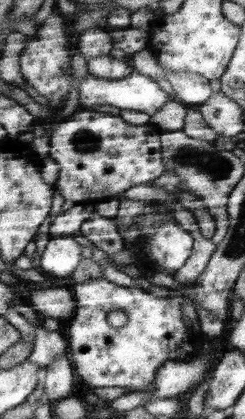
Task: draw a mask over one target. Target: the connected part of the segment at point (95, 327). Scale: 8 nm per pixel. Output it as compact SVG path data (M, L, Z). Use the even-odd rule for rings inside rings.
M104 278L69 285L75 298L75 311L68 326L68 357L78 372L78 376L90 386L110 388L120 386L136 392L147 392L148 385L155 382L158 370L168 361L186 361L196 356L196 351L202 345L202 334L190 332L182 318L182 291L166 290L168 296L158 298L150 292L144 292L141 287L124 287L114 284ZM112 310L122 310L128 315L128 323L123 327L112 327L106 321L107 314Z

